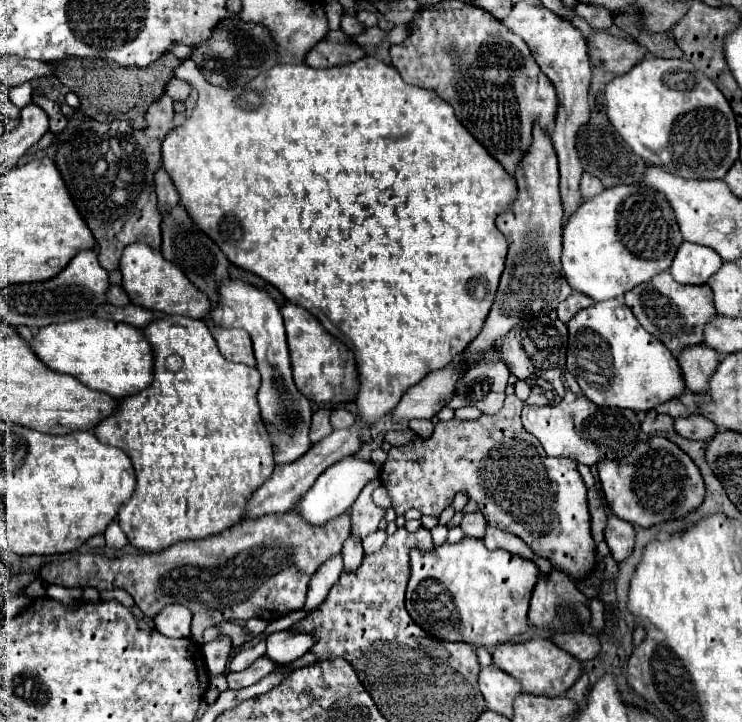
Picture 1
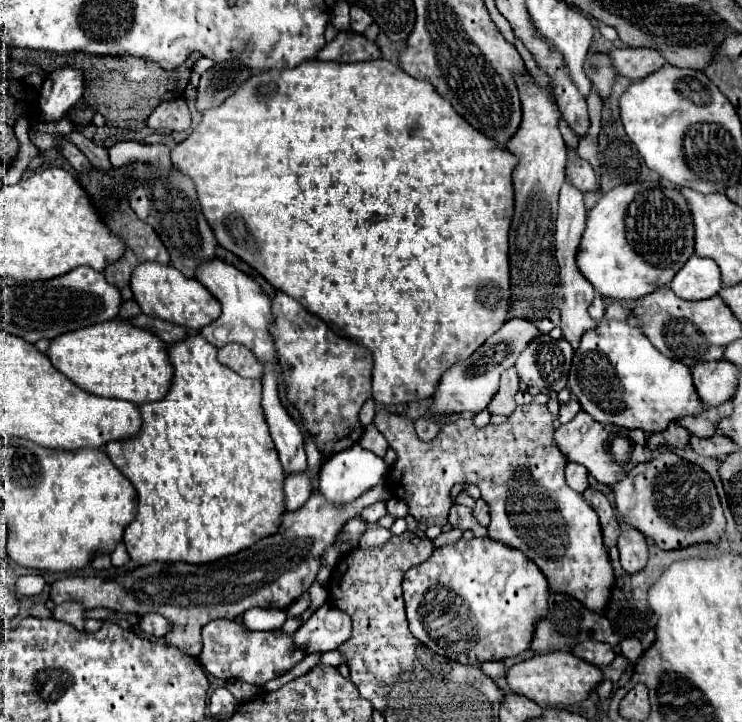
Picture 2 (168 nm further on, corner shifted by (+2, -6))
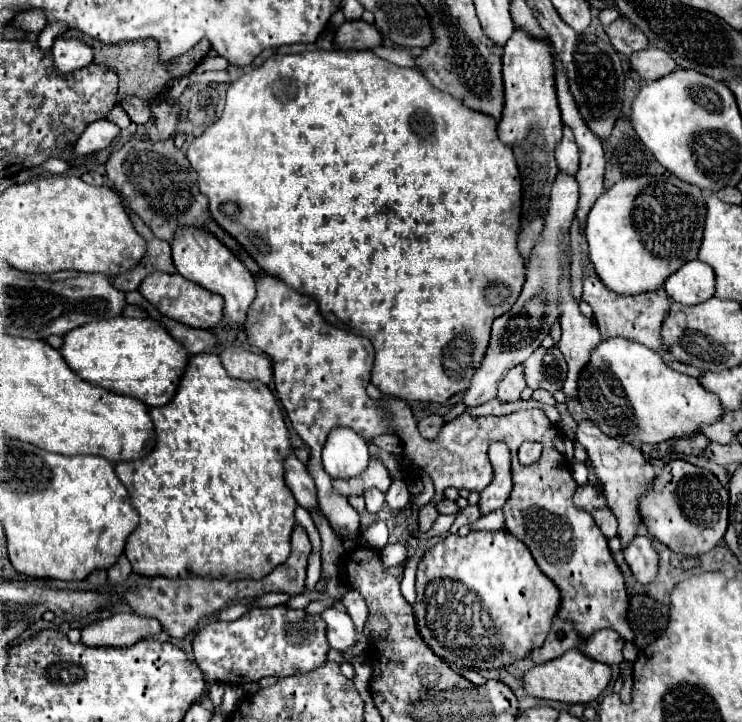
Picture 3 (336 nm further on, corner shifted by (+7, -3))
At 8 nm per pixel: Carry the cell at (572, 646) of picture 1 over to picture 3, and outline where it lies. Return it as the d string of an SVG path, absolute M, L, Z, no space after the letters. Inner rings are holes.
M599 630L595 634L591 634L585 644L583 644L583 654L597 660L597 662L603 662L607 666L617 666L621 660L623 660L623 654L621 654L621 648L623 648L623 638L619 638L619 634L615 630Z

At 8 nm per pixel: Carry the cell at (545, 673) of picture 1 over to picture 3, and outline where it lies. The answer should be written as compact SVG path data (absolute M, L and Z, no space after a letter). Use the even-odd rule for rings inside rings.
M567 650L563 656L535 664L531 670L523 674L523 688L529 696L543 698L543 700L557 700L557 702L569 702L569 704L587 704L593 702L609 684L611 680L611 668L607 664L595 662L587 656L583 656L581 650Z

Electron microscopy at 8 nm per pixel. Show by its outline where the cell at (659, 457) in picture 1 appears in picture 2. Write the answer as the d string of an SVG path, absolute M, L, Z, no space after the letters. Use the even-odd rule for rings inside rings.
M664 451L658 459L634 467L628 477L614 485L614 497L618 517L664 551L696 543L718 543L724 535L726 517L712 477L702 467L684 461L672 451Z

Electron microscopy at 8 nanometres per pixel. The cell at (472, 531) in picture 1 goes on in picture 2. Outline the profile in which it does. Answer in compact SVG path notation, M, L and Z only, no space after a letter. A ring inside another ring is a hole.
M478 499L478 501L476 501L474 517L476 517L476 521L480 521L484 527L488 527L488 523L490 523L490 507L486 505L484 499Z

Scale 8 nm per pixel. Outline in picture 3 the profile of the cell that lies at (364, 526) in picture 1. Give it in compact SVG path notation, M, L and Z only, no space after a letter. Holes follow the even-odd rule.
M375 488L367 490L365 492L365 504L367 504L367 512L377 514L383 508L383 504L385 504L385 494L379 492L379 490L375 490Z

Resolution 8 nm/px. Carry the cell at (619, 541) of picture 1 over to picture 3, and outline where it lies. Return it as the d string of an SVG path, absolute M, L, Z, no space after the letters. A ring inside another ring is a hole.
M635 536L623 548L625 562L641 584L649 584L657 574L657 552L647 536Z

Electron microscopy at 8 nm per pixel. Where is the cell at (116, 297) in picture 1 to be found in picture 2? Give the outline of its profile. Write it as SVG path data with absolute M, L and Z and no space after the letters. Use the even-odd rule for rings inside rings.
M126 301L122 307L120 307L120 317L122 319L132 319L132 317L138 317L142 311L138 307L136 301Z

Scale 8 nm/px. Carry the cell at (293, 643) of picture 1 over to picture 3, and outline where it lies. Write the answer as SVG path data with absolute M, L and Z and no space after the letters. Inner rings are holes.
M325 608L321 614L321 620L327 624L327 642L335 650L347 650L355 644L355 626L347 612L337 608Z

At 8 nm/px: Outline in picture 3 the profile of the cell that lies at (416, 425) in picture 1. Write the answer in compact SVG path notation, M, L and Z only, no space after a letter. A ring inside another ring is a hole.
M437 414L425 416L425 418L417 424L419 434L421 434L423 438L427 438L427 440L433 440L433 438L439 434L439 430L441 430L443 422L445 422L445 420L443 420L443 416L437 416Z

